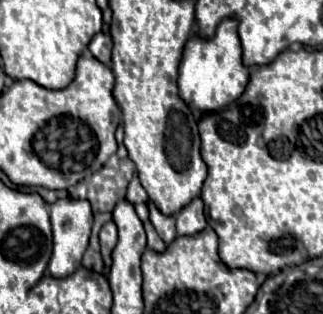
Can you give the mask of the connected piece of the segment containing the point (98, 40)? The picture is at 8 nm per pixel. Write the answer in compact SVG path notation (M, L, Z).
M97 33L89 43L89 53L107 67L111 67L111 49L113 49L113 41L105 33Z

